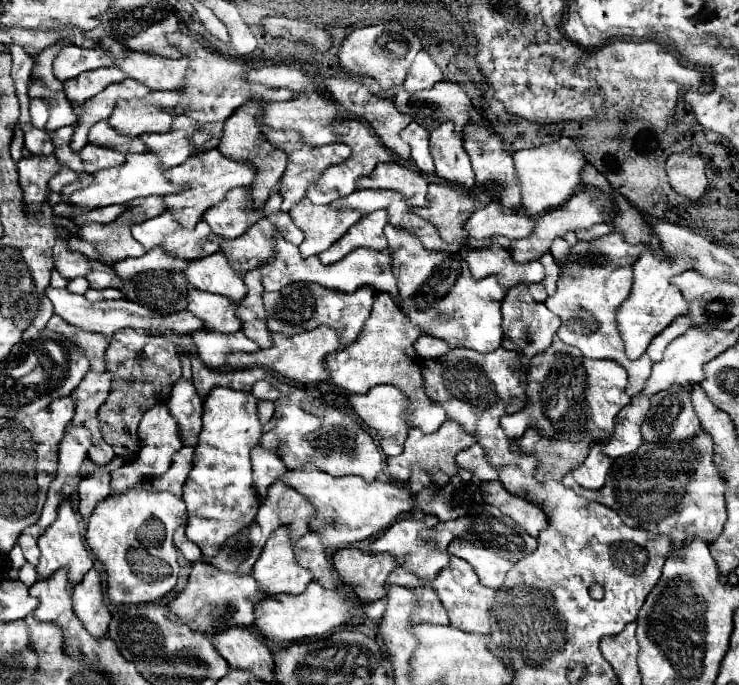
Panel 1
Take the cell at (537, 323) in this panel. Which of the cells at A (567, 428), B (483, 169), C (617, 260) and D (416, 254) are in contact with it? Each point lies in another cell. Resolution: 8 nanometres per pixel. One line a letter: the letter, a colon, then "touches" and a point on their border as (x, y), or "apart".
A: touches (543, 349)
B: apart
C: touches (556, 315)
D: touches (501, 315)

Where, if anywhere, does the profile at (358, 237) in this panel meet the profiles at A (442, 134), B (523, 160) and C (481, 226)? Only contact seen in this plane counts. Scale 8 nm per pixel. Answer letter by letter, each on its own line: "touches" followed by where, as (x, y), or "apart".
A: apart
B: apart
C: apart

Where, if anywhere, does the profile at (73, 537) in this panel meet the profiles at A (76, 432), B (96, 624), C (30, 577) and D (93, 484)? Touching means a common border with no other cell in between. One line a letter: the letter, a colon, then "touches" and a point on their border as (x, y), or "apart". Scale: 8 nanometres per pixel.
A: touches (55, 510)
B: touches (82, 576)
C: touches (37, 573)
D: touches (79, 514)

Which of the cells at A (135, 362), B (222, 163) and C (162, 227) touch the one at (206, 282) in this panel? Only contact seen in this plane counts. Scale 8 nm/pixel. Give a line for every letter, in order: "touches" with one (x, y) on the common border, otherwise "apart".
A: apart
B: apart
C: touches (205, 255)

